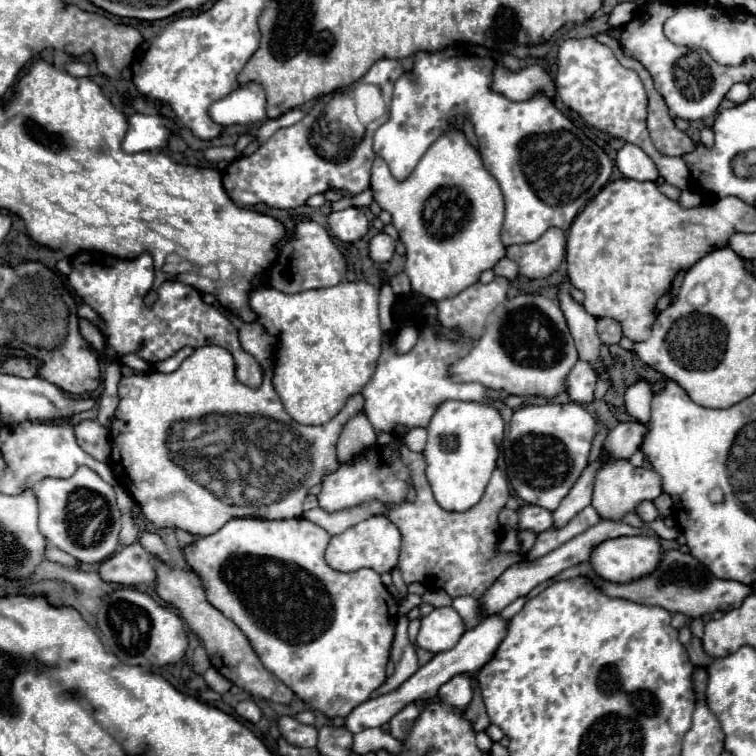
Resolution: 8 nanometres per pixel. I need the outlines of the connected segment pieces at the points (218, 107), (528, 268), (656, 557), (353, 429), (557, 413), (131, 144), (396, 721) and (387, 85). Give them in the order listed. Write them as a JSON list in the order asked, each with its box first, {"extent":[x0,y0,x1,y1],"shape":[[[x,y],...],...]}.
[{"extent":[209,84,265,126],"shape":[[[247,84],[233,90],[229,96],[209,106],[209,116],[221,126],[263,122],[265,116],[265,94],[259,84]]]},{"extent":[507,228,565,280],"shape":[[[549,228],[537,242],[509,246],[507,258],[519,266],[519,274],[535,280],[549,278],[565,258],[565,232]]]},{"extent":[591,536,663,584],"shape":[[[621,536],[617,540],[605,540],[605,544],[599,544],[593,550],[591,564],[593,568],[609,582],[615,584],[629,584],[633,580],[639,580],[641,576],[649,576],[649,572],[655,572],[657,564],[661,562],[663,550],[659,546],[659,538],[655,536]]]},{"extent":[337,412,377,464],"shape":[[[357,412],[343,426],[343,432],[337,442],[337,458],[341,464],[349,464],[375,444],[377,444],[377,434],[375,434],[371,422],[367,420],[367,416],[363,412]]]},{"extent":[503,404,595,510],"shape":[[[527,404],[515,410],[511,424],[509,424],[509,436],[503,442],[503,454],[507,462],[507,476],[509,482],[515,490],[515,494],[533,506],[541,506],[547,510],[555,510],[561,500],[569,494],[581,472],[585,470],[589,462],[589,452],[591,452],[591,442],[595,436],[595,418],[593,414],[577,404]]]},{"extent":[123,114,173,152],"shape":[[[133,114],[129,116],[129,132],[123,140],[123,150],[133,152],[151,152],[163,150],[173,136],[173,126],[169,118],[153,114]]]},{"extent":[389,702,419,740],"shape":[[[411,702],[411,704],[407,704],[403,710],[399,710],[393,718],[391,718],[391,722],[389,722],[389,734],[393,736],[393,738],[397,738],[397,740],[405,740],[405,736],[407,736],[407,730],[411,728],[411,724],[413,724],[413,720],[419,716],[419,708]]]},{"extent":[361,60,405,100],"shape":[[[379,60],[371,66],[371,70],[361,78],[363,84],[377,84],[385,96],[385,100],[391,100],[393,84],[397,78],[401,78],[405,72],[403,64],[397,60]]]}]

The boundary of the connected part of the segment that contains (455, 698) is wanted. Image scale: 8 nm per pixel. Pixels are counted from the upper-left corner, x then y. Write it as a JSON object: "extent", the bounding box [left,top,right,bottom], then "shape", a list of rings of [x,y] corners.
{"extent":[439,674,473,712],"shape":[[[457,674],[449,682],[445,682],[439,688],[439,698],[451,706],[455,706],[459,712],[463,712],[471,698],[473,698],[473,684],[469,674]]]}

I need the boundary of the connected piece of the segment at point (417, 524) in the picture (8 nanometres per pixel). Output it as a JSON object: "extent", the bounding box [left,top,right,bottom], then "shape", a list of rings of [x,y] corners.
{"extent":[303,444,521,598],"shape":[[[401,444],[401,458],[407,464],[411,472],[411,482],[415,486],[415,500],[401,502],[395,506],[389,506],[381,500],[371,500],[367,504],[339,510],[339,512],[325,512],[323,508],[313,508],[309,512],[303,512],[303,518],[315,522],[317,526],[325,528],[329,534],[341,534],[347,530],[347,526],[357,524],[369,516],[387,516],[401,532],[403,544],[399,554],[399,570],[403,574],[405,584],[421,582],[427,588],[441,588],[451,598],[457,596],[473,596],[481,598],[483,592],[513,564],[521,560],[521,556],[511,552],[501,552],[499,542],[503,536],[503,528],[499,524],[499,514],[507,504],[509,498],[509,484],[501,470],[495,470],[483,498],[465,512],[447,512],[443,510],[427,484],[425,478],[425,458],[423,454],[415,454],[407,450]]]}

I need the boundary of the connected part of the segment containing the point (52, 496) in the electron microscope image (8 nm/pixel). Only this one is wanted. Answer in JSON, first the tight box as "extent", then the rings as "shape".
{"extent":[33,468,121,564],"shape":[[[79,468],[65,480],[45,478],[33,492],[39,502],[39,532],[51,546],[89,564],[97,564],[117,550],[121,512],[115,502],[113,486],[103,482],[93,470]]]}

